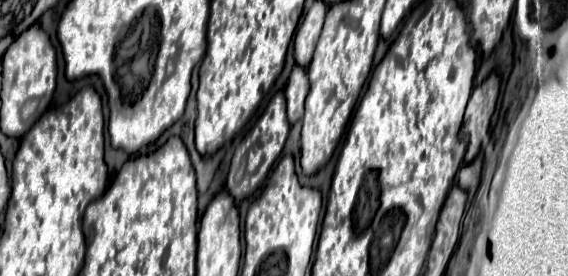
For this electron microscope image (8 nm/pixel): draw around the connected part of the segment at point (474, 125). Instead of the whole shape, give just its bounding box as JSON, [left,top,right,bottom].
[462,73,500,161]

